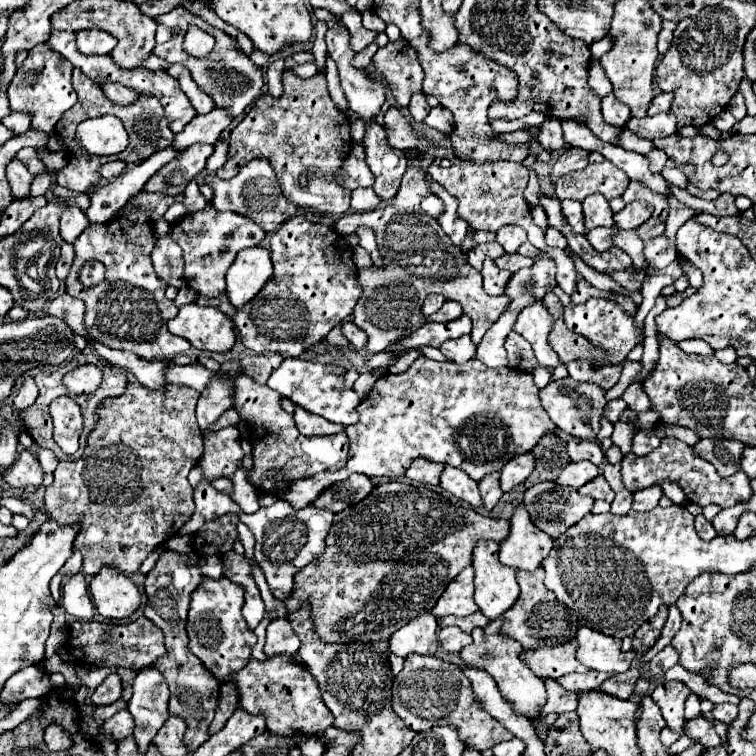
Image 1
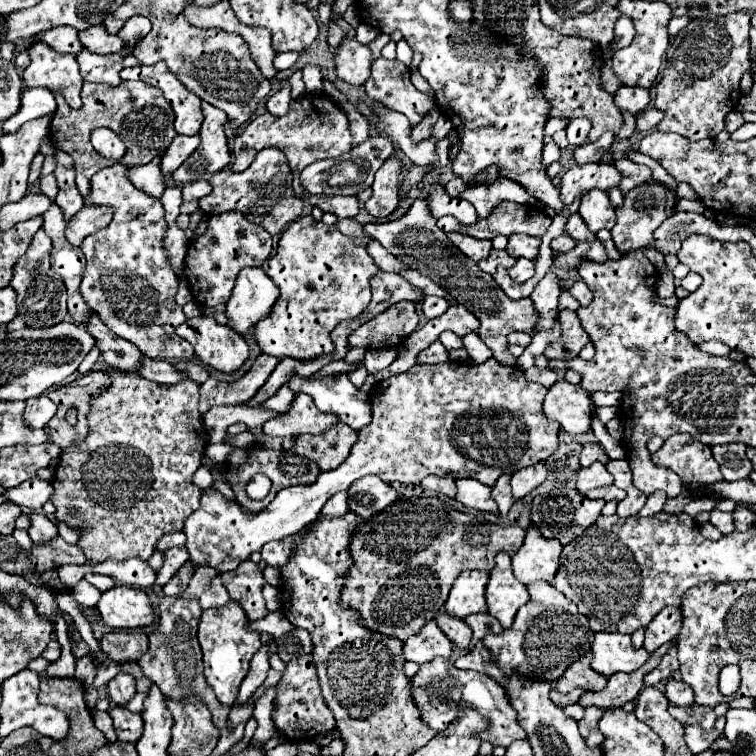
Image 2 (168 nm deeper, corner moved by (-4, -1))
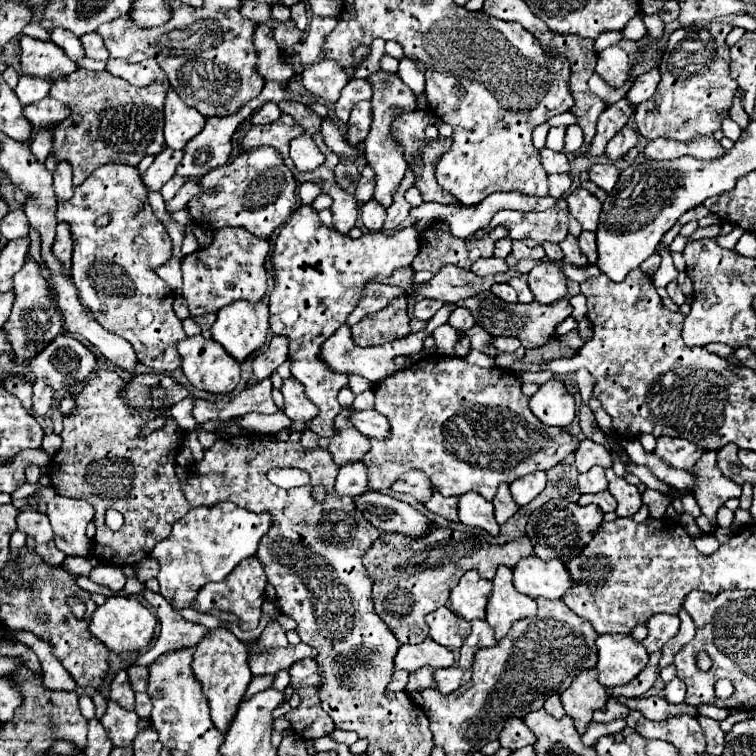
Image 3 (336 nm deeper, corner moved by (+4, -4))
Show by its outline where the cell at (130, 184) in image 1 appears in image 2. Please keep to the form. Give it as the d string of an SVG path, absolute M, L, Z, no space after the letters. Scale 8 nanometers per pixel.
M84 205L70 221L66 227L66 239L78 247L84 237L96 233L98 229L106 227L112 221L112 207L106 205Z

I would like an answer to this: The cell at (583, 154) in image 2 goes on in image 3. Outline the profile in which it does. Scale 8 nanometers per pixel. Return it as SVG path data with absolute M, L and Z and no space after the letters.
M626 96L620 98L618 102L614 102L614 104L606 106L606 110L600 114L596 138L594 138L588 154L590 156L602 156L610 138L614 138L626 126L626 122L632 114L634 114L634 106L628 104Z

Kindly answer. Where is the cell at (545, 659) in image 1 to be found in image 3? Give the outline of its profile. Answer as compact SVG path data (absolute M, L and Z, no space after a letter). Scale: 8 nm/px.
M596 670L582 672L572 686L562 694L562 704L568 716L576 720L576 728L580 734L586 732L592 722L592 714L596 710L604 710L608 702L606 688L596 680Z

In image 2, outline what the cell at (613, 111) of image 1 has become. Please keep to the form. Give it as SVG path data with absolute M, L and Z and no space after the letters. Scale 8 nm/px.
M622 85L614 95L614 103L620 109L620 113L638 115L650 103L650 93L646 89L632 89Z

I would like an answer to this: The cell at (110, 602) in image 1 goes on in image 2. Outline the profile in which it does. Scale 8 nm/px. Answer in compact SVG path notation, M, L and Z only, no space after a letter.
M116 585L102 593L98 601L102 621L112 629L144 627L154 621L148 595L138 587Z

